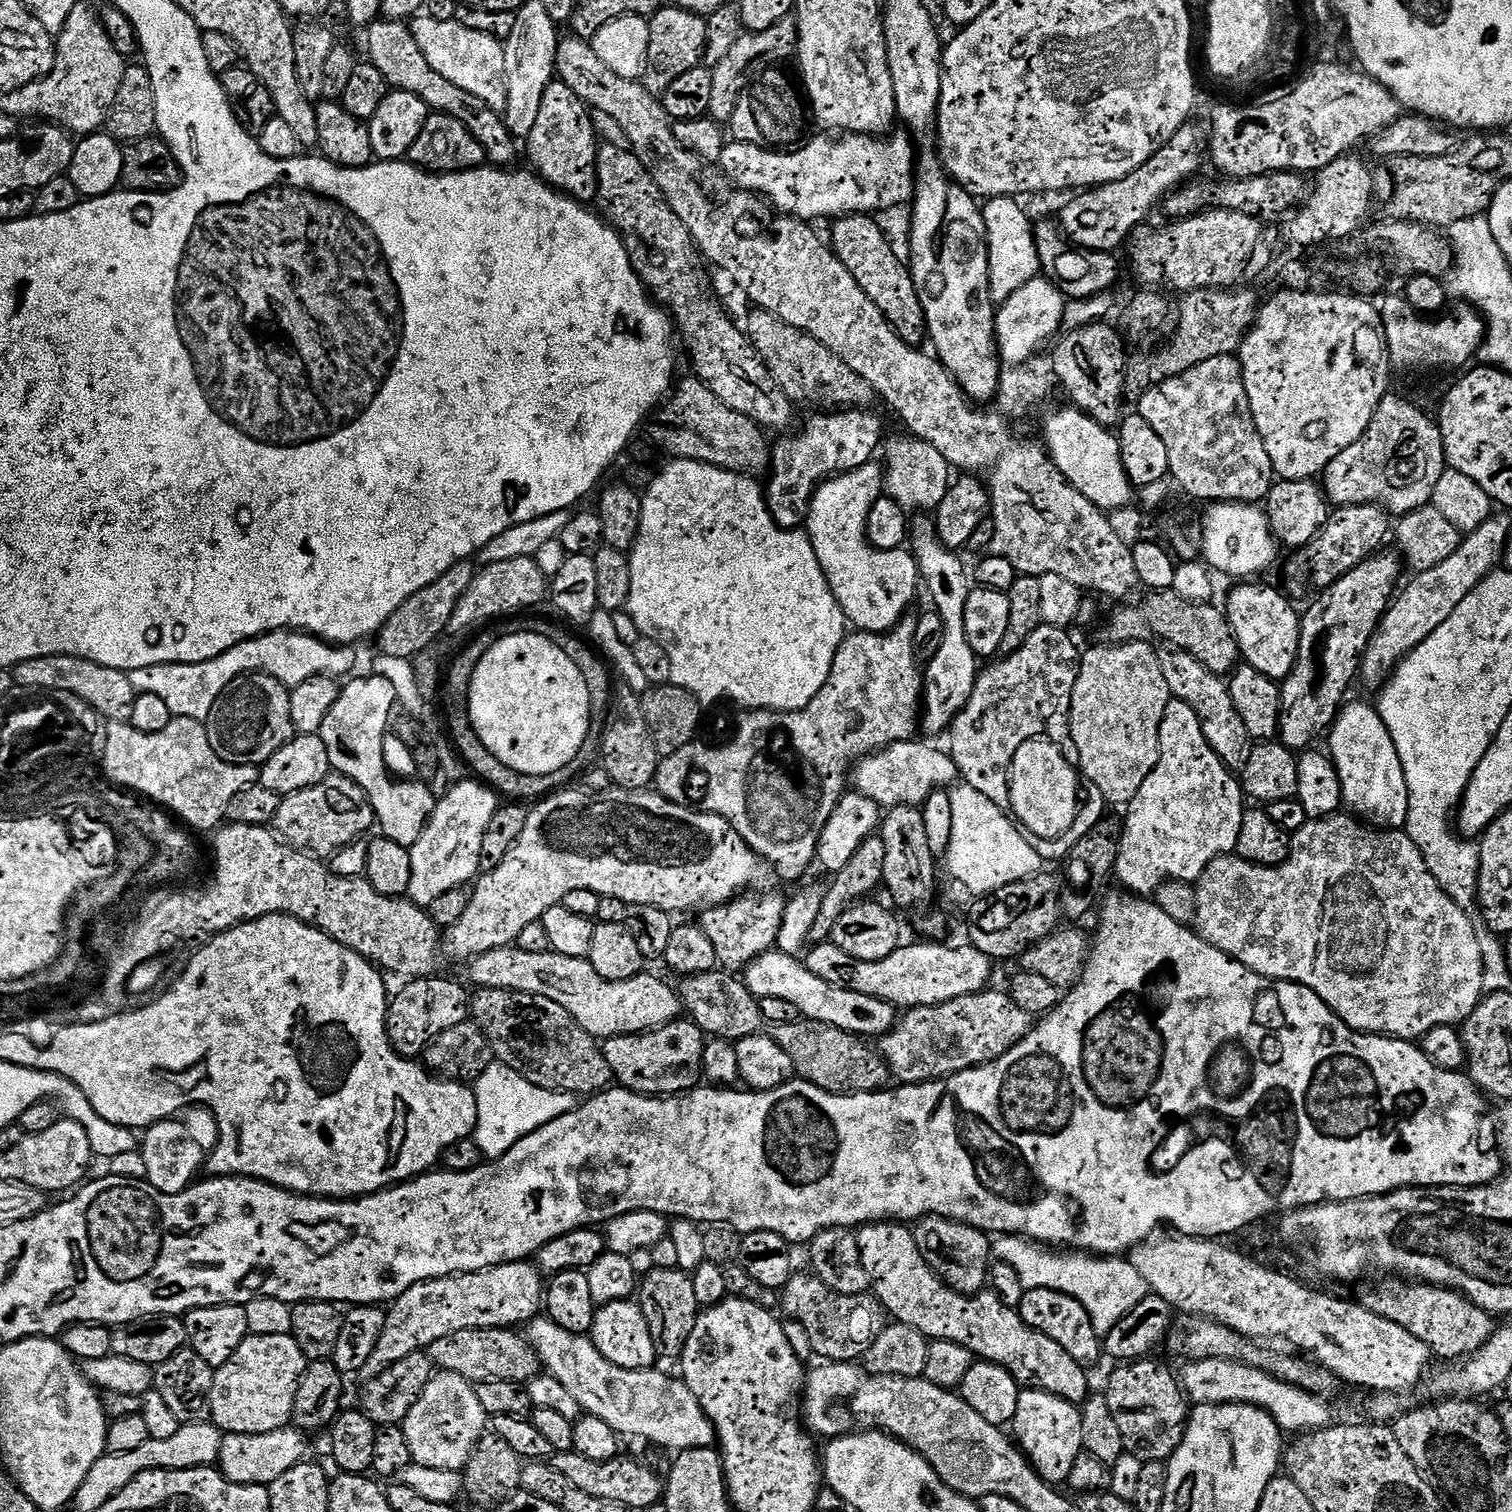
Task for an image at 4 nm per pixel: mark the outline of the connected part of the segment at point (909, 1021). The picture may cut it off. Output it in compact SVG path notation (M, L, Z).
M985 990L966 994L962 998L954 998L950 1002L942 1002L934 1006L909 1008L897 1019L889 1032L885 1032L878 1040L878 1051L888 1064L889 1073L897 1076L900 1084L925 1084L931 1080L945 1080L948 1076L958 1074L962 1070L977 1068L990 1064L1015 1044L1032 1029L1034 1017L1026 1014L1009 998L1007 991L992 992Z

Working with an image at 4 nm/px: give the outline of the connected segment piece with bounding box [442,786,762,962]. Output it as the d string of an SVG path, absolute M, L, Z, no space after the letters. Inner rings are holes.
M615 786L609 789L609 792L600 792L597 796L561 790L543 797L529 811L522 838L518 838L499 866L475 881L466 914L443 933L442 952L445 957L471 962L475 956L490 950L515 945L526 926L541 920L546 910L563 904L566 894L573 890L594 890L601 898L608 899L609 896L612 900L621 900L624 906L641 904L677 914L691 908L703 910L727 904L751 889L748 887L759 878L762 869L760 857L746 846L738 830L734 830L726 818L703 810L695 812L688 808L687 803L675 804L655 790L631 792Z

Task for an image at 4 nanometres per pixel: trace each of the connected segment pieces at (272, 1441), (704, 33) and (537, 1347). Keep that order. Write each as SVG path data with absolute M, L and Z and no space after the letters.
M294 1427L270 1430L270 1434L234 1434L221 1435L220 1458L218 1471L230 1482L258 1486L270 1486L286 1474L286 1470L294 1470L294 1466L305 1463L308 1452L309 1437Z
M665 6L651 16L650 27L652 33L642 83L651 96L660 98L670 82L674 82L681 74L686 74L686 70L701 67L710 37L710 24L703 16L675 6Z
M544 1314L528 1321L526 1335L547 1375L557 1379L587 1415L602 1418L602 1422L608 1423L621 1437L641 1436L660 1448L672 1448L676 1452L684 1452L688 1448L710 1448L717 1443L716 1430L710 1418L702 1410L698 1398L690 1394L683 1379L663 1376L657 1370L626 1370L622 1366L614 1366L614 1362L607 1360L587 1335L562 1330L562 1326L558 1326Z

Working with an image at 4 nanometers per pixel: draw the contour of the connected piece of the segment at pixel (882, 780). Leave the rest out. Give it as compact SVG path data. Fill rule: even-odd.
M915 739L900 740L881 752L864 757L854 768L855 791L879 804L881 809L887 810L900 804L923 805L932 792L955 785L958 773L951 755L947 751L939 752L928 744L916 743Z

